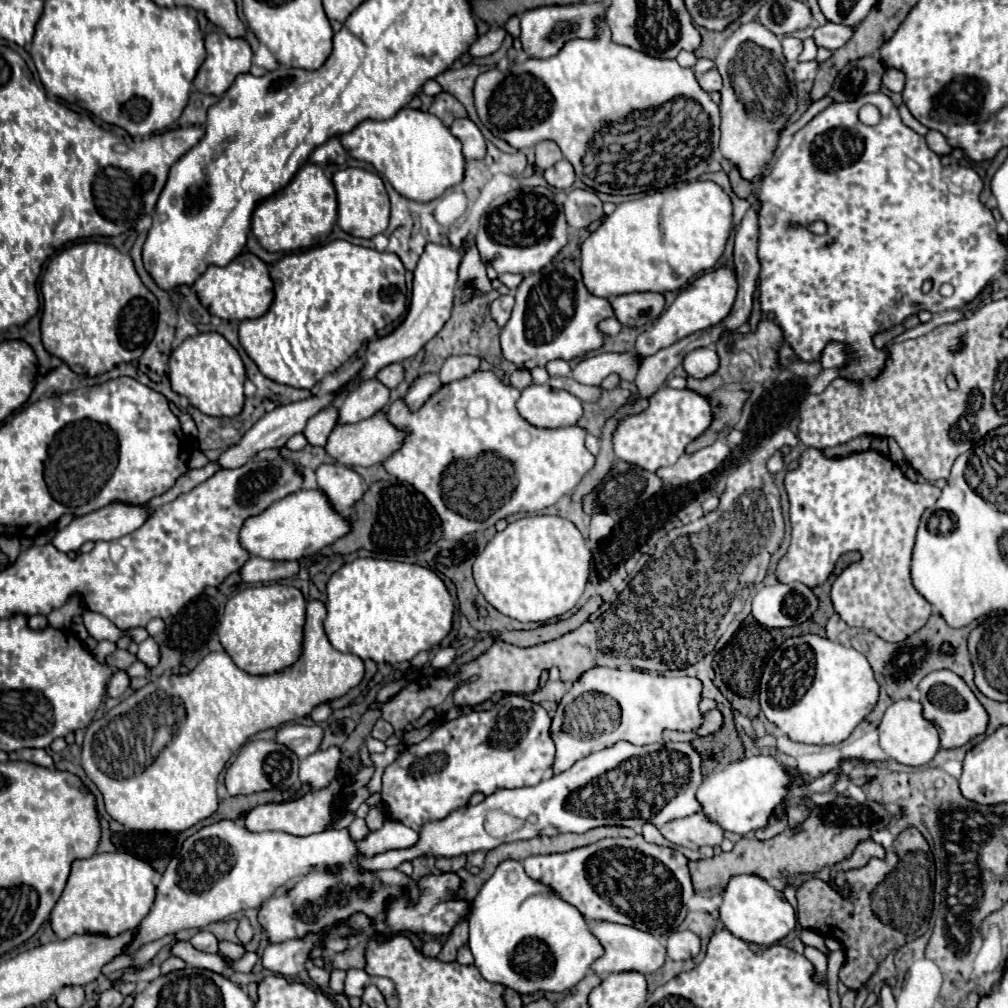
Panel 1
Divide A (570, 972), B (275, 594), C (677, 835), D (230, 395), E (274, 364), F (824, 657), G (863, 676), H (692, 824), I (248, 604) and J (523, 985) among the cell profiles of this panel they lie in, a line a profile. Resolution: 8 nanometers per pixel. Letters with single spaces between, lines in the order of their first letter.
A J
B I
C H
D
E
F G

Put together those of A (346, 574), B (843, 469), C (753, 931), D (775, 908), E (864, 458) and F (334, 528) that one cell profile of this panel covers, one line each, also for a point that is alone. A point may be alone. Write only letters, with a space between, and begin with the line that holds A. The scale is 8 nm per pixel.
A
B E
C D
F

